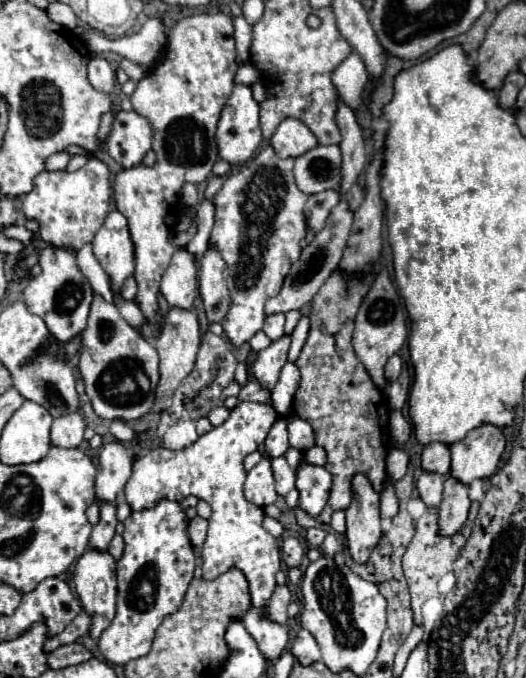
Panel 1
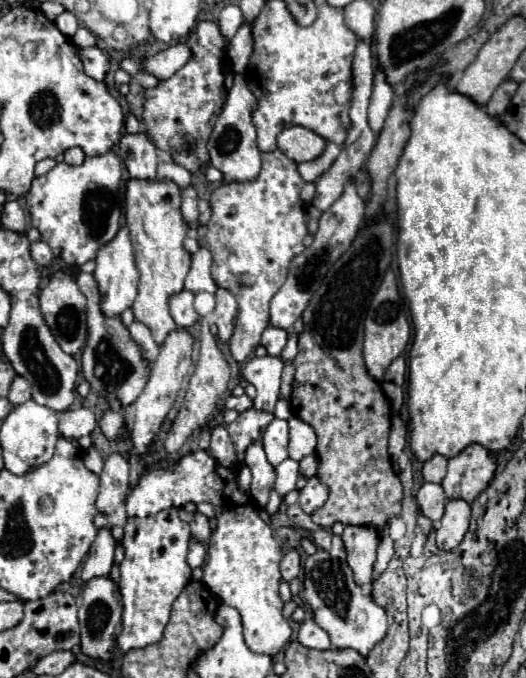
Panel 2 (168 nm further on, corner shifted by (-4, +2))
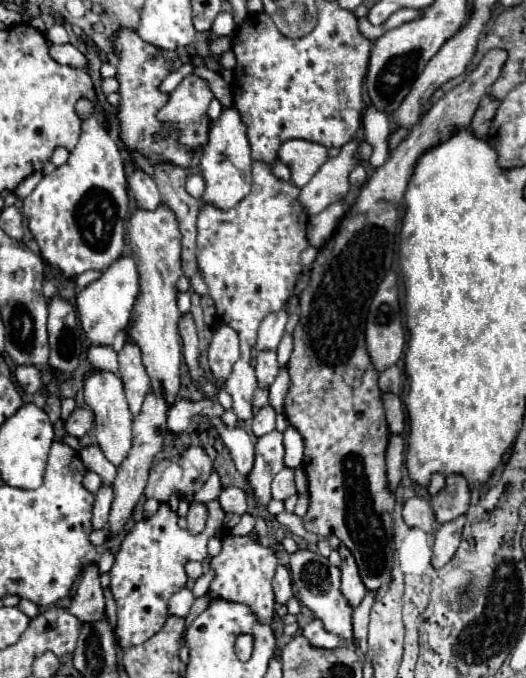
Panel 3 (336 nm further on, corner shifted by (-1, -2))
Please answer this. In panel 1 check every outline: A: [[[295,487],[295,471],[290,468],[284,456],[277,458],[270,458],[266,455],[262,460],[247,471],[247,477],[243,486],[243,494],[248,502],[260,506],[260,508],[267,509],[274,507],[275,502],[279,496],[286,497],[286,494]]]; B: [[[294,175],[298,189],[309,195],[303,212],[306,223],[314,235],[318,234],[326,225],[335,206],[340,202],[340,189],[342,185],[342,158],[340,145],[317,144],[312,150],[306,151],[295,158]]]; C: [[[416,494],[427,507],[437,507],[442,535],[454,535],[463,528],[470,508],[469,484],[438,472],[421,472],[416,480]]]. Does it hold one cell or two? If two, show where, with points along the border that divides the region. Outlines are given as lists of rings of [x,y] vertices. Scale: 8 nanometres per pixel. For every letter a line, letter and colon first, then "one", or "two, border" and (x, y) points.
A: two, border (270, 458), (274, 488), (279, 495)
B: two, border (339, 192), (325, 189), (309, 195)
C: two, border (445, 477), (442, 492), (439, 507)

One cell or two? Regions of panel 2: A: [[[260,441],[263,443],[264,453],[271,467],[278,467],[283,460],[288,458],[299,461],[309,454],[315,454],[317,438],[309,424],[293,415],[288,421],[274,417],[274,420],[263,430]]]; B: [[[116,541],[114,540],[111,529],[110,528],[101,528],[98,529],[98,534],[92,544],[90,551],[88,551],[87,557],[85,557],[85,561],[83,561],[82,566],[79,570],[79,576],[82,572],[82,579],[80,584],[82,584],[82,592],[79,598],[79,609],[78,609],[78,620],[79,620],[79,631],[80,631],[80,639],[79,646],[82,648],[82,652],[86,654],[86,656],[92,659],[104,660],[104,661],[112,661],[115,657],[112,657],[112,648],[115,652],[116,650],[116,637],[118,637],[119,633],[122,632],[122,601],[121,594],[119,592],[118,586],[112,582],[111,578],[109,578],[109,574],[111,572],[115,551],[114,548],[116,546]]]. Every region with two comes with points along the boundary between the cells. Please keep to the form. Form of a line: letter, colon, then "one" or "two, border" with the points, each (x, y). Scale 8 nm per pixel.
A: two, border (287, 421), (287, 450), (289, 457)
B: two, border (108, 577), (90, 578), (82, 585)

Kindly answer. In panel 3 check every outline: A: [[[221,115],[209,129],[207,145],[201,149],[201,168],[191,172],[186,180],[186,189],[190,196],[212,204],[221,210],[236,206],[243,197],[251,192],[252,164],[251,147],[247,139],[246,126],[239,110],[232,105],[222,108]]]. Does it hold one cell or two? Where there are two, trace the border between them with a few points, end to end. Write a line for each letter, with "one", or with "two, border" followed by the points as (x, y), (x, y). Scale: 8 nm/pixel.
A: two, border (198, 171), (205, 182), (201, 199)

